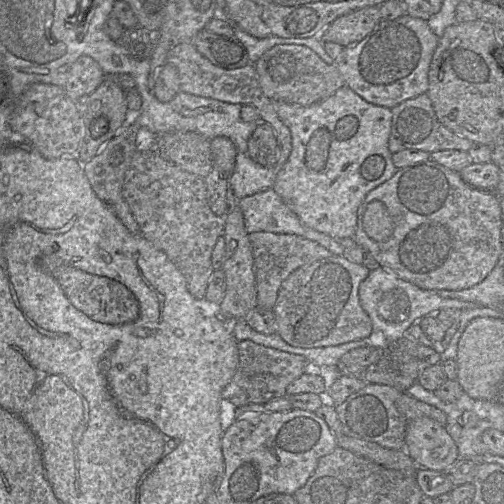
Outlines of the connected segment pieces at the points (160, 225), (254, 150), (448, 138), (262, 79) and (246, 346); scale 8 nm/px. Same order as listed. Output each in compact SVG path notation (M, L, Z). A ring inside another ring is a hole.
M137 150L125 175L122 194L140 228L140 234L164 252L180 270L193 298L197 300L204 298L209 278L214 271L211 261L212 251L218 238L223 236L225 227L225 218L217 216L209 207L204 178L166 161L156 151Z
M258 123L248 140L247 155L261 166L278 167L279 146L275 132L269 124Z
M427 93L408 99L392 108L391 111L392 125L388 147L392 154L402 150L421 150L428 153L444 150L467 152L474 143L455 134L438 120Z
M298 44L276 45L254 64L260 87L272 101L310 106L332 96L345 85L335 64L327 64L313 50Z
M249 340L239 341L238 365L235 374L222 391L222 399L236 407L264 404L273 398L287 396L287 386L310 370L310 363L301 355L265 347Z

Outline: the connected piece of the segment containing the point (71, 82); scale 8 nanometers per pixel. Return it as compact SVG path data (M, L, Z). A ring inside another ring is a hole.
M83 55L71 66L63 88L73 101L77 101L82 96L93 93L105 78L100 65L93 58Z

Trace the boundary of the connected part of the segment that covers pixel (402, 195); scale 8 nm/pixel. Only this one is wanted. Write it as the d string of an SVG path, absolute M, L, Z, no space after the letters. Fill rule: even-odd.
M432 160L398 169L386 182L368 193L358 209L354 240L367 249L381 267L425 290L463 290L480 283L496 266L503 249L502 210L499 197L493 191L484 191L467 184L455 172ZM382 202L393 220L394 231L384 242L377 242L366 234L362 219L369 203Z

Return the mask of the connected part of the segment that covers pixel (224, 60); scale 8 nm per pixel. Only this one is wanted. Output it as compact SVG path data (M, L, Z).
M203 29L192 43L204 57L220 68L236 69L250 63L247 49L235 35L219 35Z

